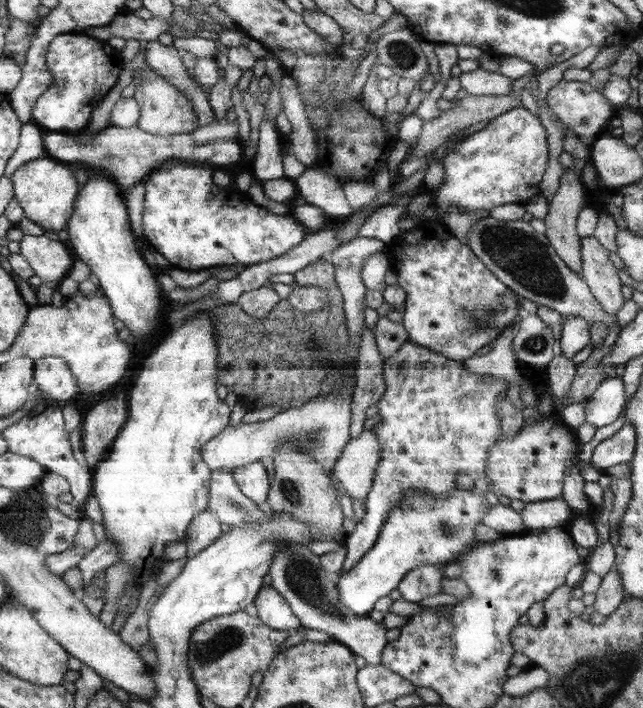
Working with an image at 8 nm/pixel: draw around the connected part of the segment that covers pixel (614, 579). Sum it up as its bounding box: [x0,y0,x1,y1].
[591,567,625,616]

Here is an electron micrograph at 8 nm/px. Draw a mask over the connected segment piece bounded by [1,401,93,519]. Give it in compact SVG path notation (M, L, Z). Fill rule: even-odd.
M48 401L45 407L41 405L33 406L26 417L18 423L6 428L2 436L6 439L10 452L27 456L40 463L48 473L56 473L65 477L69 481L69 491L74 497L73 517L81 519L84 517L83 509L88 497L93 494L92 469L88 466L80 466L74 458L73 448L70 446L68 432L65 431L66 423L61 405Z

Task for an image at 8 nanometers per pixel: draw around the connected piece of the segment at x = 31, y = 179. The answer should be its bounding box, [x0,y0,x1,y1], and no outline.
[10,156,81,233]

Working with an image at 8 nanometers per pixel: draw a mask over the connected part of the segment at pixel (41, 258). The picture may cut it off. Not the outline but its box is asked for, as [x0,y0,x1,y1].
[19,234,76,282]

